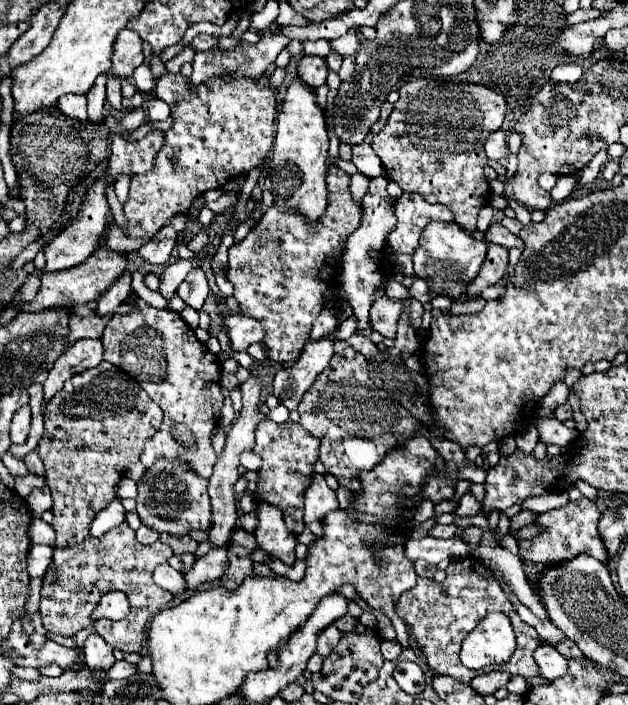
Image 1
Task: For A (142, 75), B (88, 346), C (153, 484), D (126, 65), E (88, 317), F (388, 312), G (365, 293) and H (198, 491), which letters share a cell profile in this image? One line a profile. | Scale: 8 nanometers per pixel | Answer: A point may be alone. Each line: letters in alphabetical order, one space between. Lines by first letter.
A
B
C H
D
E
F
G

